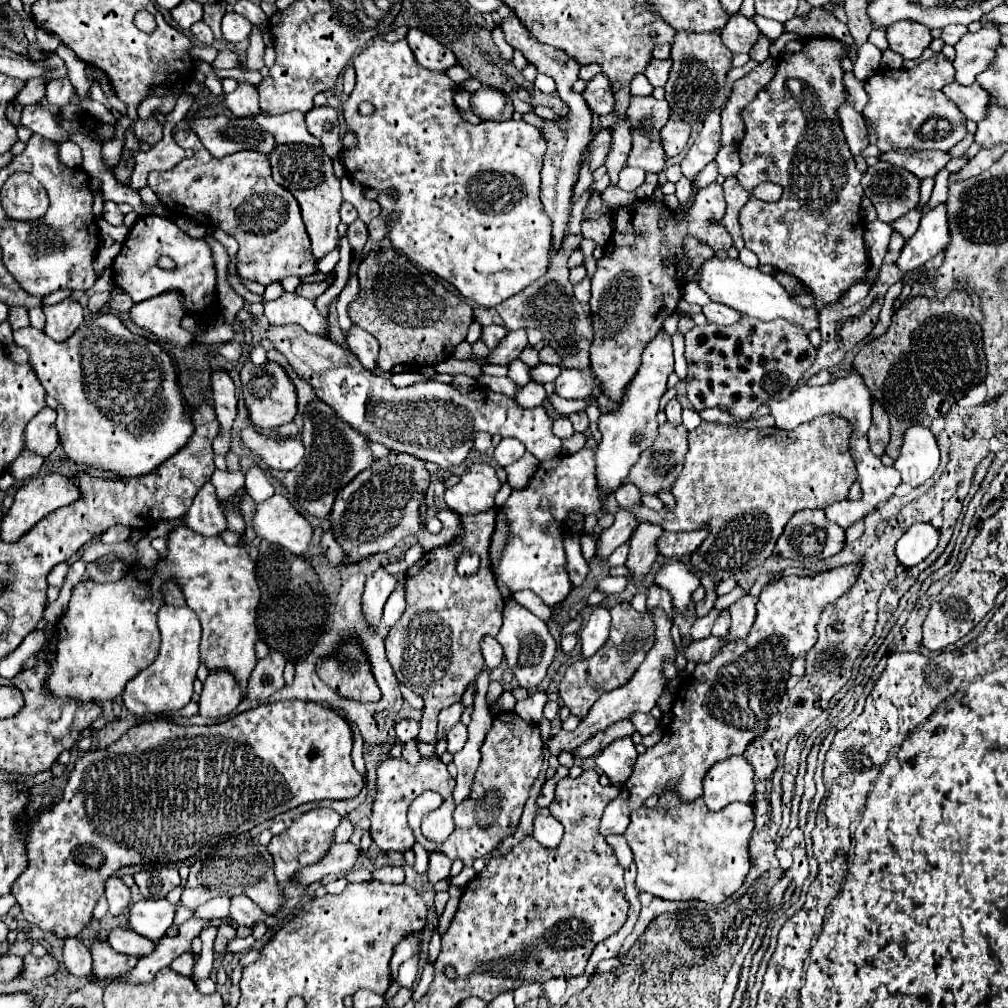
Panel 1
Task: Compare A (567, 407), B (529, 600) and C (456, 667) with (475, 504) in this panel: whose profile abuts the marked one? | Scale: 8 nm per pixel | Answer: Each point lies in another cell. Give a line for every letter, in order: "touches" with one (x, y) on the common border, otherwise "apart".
A: apart
B: apart
C: touches (477, 514)

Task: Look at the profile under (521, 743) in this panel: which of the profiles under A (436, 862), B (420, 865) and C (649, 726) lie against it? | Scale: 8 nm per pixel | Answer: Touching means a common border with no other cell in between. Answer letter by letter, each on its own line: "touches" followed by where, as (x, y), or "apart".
A: touches (441, 854)
B: touches (423, 846)
C: apart

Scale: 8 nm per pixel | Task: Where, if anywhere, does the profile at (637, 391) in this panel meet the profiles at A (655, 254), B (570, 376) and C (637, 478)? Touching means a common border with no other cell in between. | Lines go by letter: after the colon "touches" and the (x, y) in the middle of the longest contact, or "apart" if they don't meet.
A: touches (640, 364)
B: apart
C: touches (641, 452)

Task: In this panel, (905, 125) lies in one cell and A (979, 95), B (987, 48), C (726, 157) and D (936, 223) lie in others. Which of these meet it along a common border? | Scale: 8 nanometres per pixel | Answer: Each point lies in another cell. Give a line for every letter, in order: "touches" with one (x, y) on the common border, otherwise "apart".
A: touches (951, 99)
B: touches (954, 70)
C: apart
D: apart

